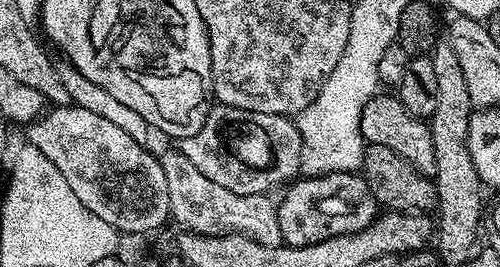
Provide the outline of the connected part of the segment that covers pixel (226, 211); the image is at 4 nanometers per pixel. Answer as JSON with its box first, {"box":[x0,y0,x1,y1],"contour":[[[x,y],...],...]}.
{"box":[160,150,283,248],"contour":[[[181,150],[161,153],[160,159],[164,170],[164,179],[168,182],[170,215],[173,223],[179,224],[179,229],[195,232],[201,236],[227,236],[235,232],[241,236],[252,238],[258,244],[272,246],[273,248],[277,248],[283,243],[283,238],[280,234],[278,205],[273,199],[270,201],[271,197],[269,195],[241,196],[224,190],[224,186],[216,186],[216,182],[211,182],[208,178],[204,178],[204,174],[200,174],[200,170],[196,170],[196,166],[192,166],[192,162],[188,162],[188,158],[184,158]]]}

